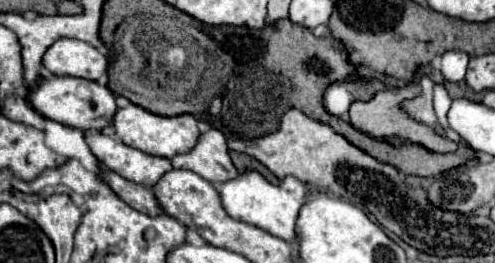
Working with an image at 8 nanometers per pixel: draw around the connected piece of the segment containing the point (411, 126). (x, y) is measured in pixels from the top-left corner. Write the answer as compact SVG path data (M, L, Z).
M434 67L420 68L416 81L414 81L412 85L406 85L404 89L386 89L386 91L380 91L380 93L376 93L376 97L374 97L372 101L366 101L366 103L362 103L362 101L352 103L352 107L350 107L350 123L352 123L356 129L360 129L360 131L364 131L364 133L368 133L368 135L372 135L372 137L376 137L376 139L384 139L384 137L390 137L390 135L398 135L398 137L402 137L402 139L406 139L406 141L420 143L420 145L424 145L426 149L436 151L436 153L454 151L454 149L456 149L456 143L454 143L454 141L450 141L450 139L444 137L444 135L438 135L438 133L436 133L434 129L430 129L428 125L422 125L420 121L414 121L414 117L406 117L406 113L402 113L402 109L398 109L398 105L402 105L402 101L408 101L410 97L418 97L420 95L421 87L418 81L423 75L430 77L434 83L444 83L444 75L438 73Z

